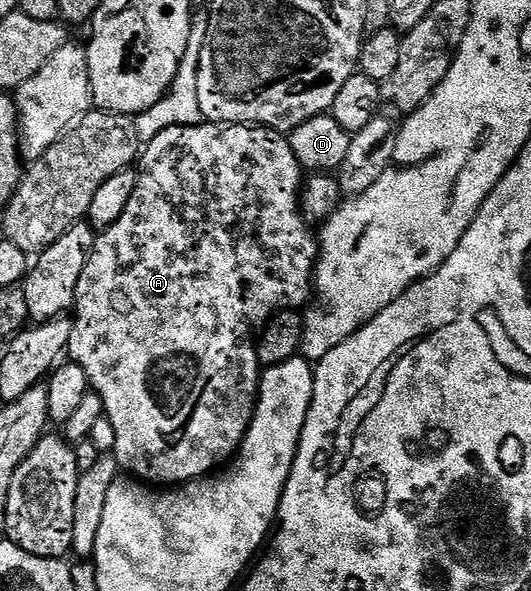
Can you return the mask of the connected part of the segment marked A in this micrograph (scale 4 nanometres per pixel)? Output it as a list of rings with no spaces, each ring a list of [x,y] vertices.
[[[204,123],[202,125],[182,125],[181,127],[169,127],[161,131],[152,141],[146,142],[145,148],[141,153],[141,165],[143,169],[139,173],[139,182],[133,191],[133,199],[129,199],[129,207],[109,228],[102,230],[96,236],[95,246],[91,252],[89,263],[85,271],[81,271],[81,283],[77,283],[77,295],[75,296],[75,307],[73,310],[73,335],[69,339],[66,352],[70,360],[76,365],[82,366],[87,372],[87,378],[91,380],[91,389],[99,393],[103,399],[103,408],[107,420],[113,423],[115,428],[115,447],[114,456],[118,457],[119,464],[128,474],[142,479],[147,483],[158,483],[163,487],[178,487],[188,481],[197,481],[201,477],[208,476],[220,467],[226,466],[239,452],[239,446],[247,437],[247,429],[251,426],[252,419],[255,418],[255,406],[259,403],[259,381],[261,378],[261,362],[259,359],[259,346],[257,338],[267,322],[280,311],[299,311],[304,307],[303,304],[313,297],[313,282],[315,280],[315,270],[321,252],[320,242],[311,234],[311,229],[307,226],[307,221],[303,218],[301,208],[301,186],[305,181],[305,173],[299,164],[297,155],[293,151],[290,140],[282,132],[266,128],[262,125],[228,125],[226,123]]]

